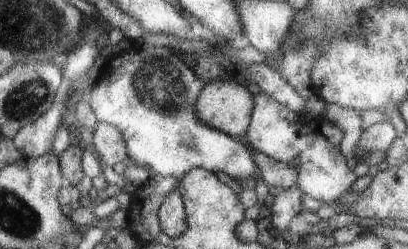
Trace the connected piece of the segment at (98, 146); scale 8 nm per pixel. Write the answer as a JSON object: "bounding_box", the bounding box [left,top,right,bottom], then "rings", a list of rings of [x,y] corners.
{"bounding_box":[92,122,127,167],"rings":[[[98,122],[92,130],[93,152],[101,166],[111,167],[116,162],[127,163],[124,138],[115,126]]]}

